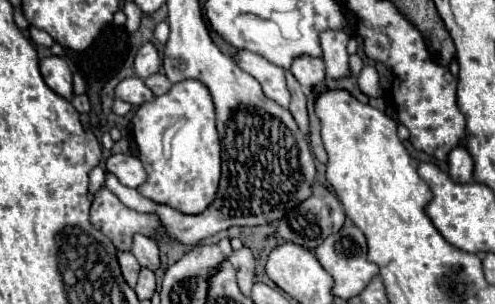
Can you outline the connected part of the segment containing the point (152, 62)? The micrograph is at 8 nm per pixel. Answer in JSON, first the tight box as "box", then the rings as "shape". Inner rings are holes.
{"box":[135,43,161,79],"shape":[[[145,43],[139,51],[137,51],[137,57],[135,57],[135,75],[145,79],[153,73],[157,73],[161,69],[161,59],[159,59],[159,53],[155,49],[153,43]]]}

